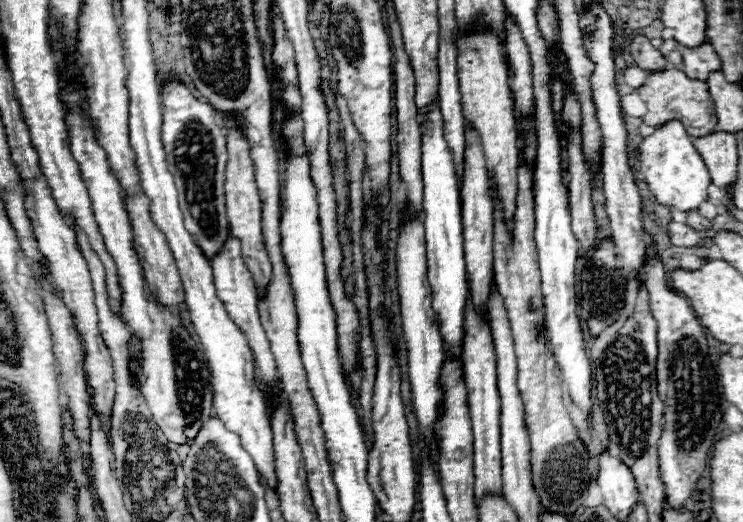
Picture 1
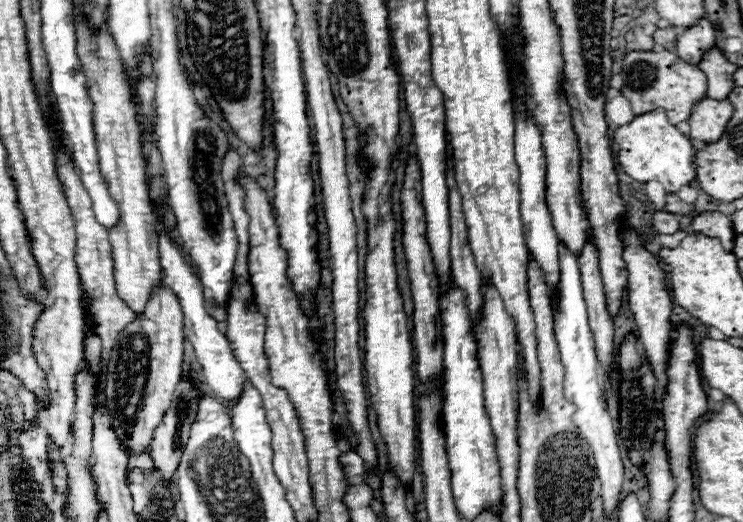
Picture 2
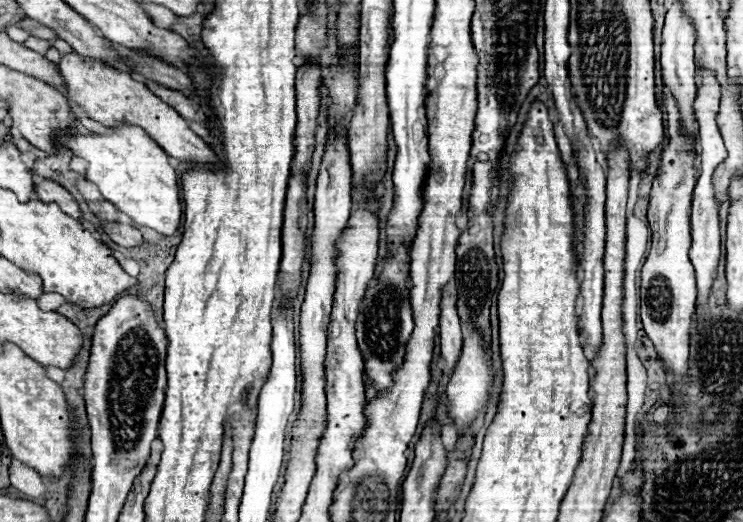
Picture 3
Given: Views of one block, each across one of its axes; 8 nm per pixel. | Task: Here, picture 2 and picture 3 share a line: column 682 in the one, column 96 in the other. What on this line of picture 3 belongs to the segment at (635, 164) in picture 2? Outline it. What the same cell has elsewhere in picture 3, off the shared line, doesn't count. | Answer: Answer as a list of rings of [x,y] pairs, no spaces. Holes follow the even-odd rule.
[[[138,126],[112,128],[112,134],[62,134],[60,144],[68,146],[74,156],[88,162],[86,180],[96,184],[102,196],[118,210],[126,212],[138,226],[148,226],[164,236],[174,236],[180,218],[178,174],[170,166],[170,156]]]

